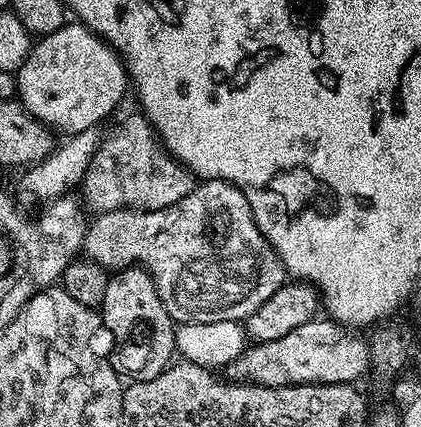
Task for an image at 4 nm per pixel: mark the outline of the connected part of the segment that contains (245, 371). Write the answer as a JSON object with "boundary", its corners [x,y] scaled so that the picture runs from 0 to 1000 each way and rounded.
{"boundary":[[[743,749],[679,778],[660,796],[591,808],[537,859],[539,883],[561,899],[603,904],[729,904],[734,899],[836,899],[848,869],[872,878],[855,801],[819,792],[824,770],[786,749]]]}

